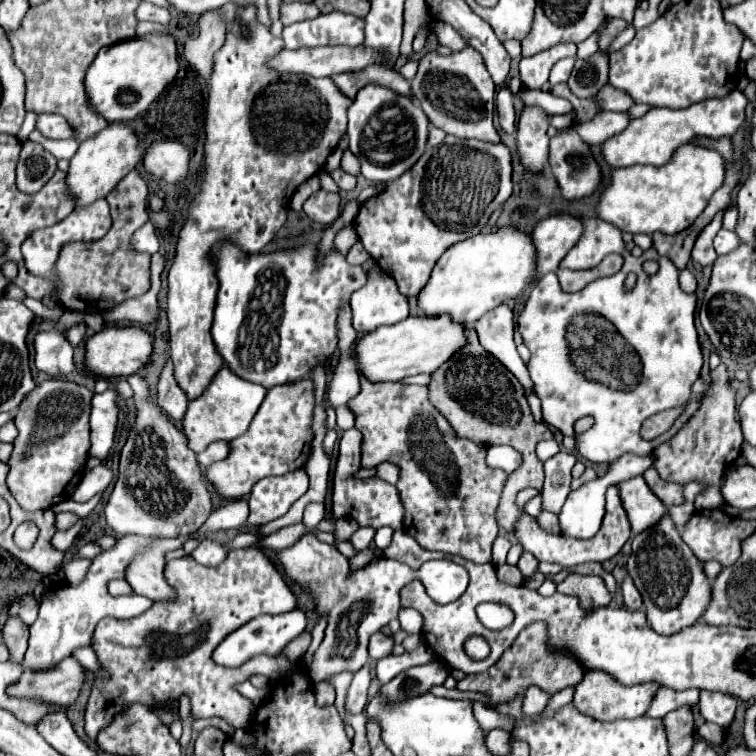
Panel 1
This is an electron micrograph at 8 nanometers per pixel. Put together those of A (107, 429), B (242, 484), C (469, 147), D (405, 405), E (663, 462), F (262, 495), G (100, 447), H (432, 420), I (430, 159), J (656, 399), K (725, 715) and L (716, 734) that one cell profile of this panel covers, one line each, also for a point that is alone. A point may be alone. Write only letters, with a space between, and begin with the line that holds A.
A G
B
C I
D H
E
F
J
K
L

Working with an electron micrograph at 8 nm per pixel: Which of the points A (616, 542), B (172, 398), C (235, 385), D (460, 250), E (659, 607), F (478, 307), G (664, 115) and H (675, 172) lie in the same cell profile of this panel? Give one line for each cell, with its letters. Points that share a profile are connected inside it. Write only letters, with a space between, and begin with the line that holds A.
A
B
C
D F
E
G
H

